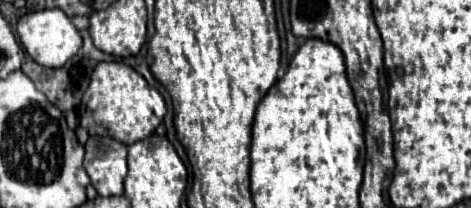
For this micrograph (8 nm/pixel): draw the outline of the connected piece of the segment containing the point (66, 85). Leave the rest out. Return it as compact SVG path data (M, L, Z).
M75 55L69 63L65 63L65 67L59 69L47 69L33 59L27 59L21 71L33 79L35 87L43 91L57 109L69 111L81 103L93 67L87 57Z

